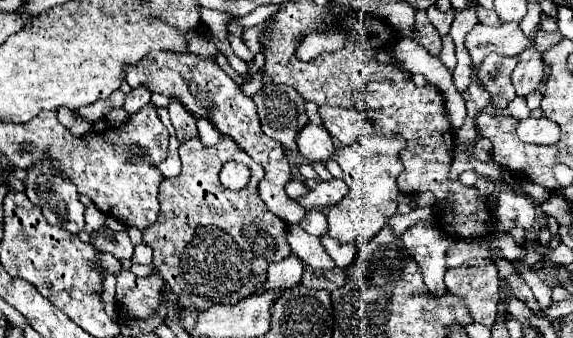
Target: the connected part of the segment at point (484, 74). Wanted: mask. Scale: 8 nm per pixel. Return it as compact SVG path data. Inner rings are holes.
M489 54L479 68L479 80L493 96L493 104L497 108L505 108L515 98L515 90L511 84L511 72L515 64L517 56L505 58L499 54Z

